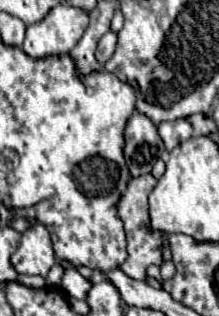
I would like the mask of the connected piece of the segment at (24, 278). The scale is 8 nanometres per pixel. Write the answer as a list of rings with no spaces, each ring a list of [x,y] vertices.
[[[18,275],[18,279],[16,279],[20,285],[24,285],[24,287],[30,287],[30,289],[44,289],[46,287],[46,281],[44,281],[44,277],[40,277],[40,275]]]

